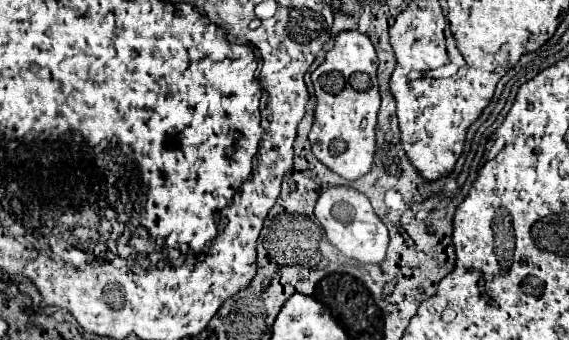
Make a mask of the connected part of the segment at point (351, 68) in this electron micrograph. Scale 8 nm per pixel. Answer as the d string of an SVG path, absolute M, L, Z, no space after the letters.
M359 30L339 32L325 60L311 72L317 96L315 122L309 130L313 156L347 180L357 180L371 170L375 154L375 124L379 110L377 54L371 40Z

